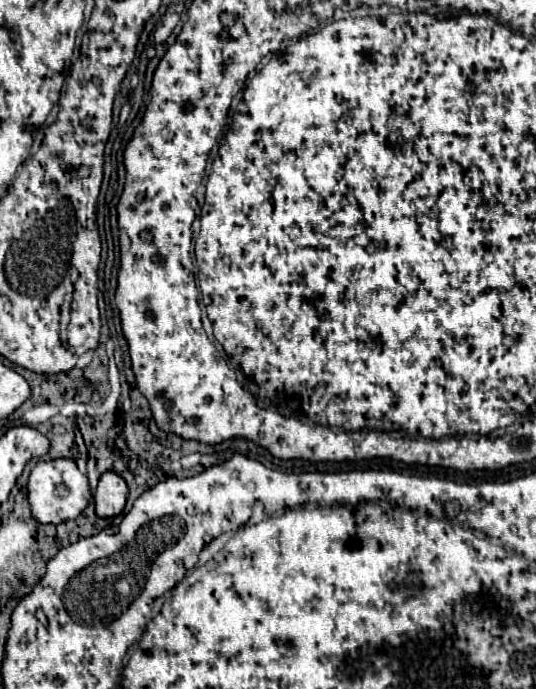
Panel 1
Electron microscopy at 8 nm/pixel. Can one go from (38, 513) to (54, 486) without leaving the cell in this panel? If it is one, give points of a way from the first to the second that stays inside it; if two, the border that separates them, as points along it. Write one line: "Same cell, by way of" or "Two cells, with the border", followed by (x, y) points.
Same cell, by way of (40, 498)

